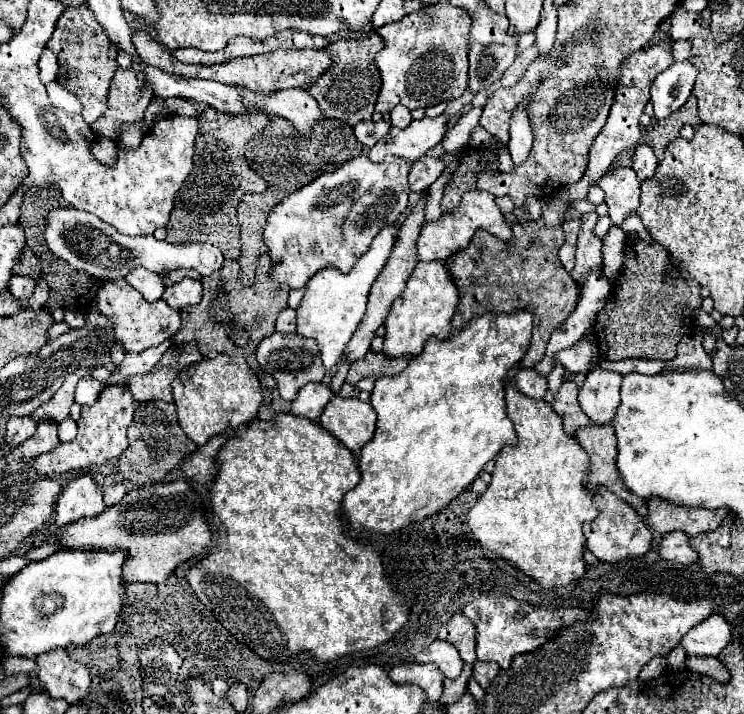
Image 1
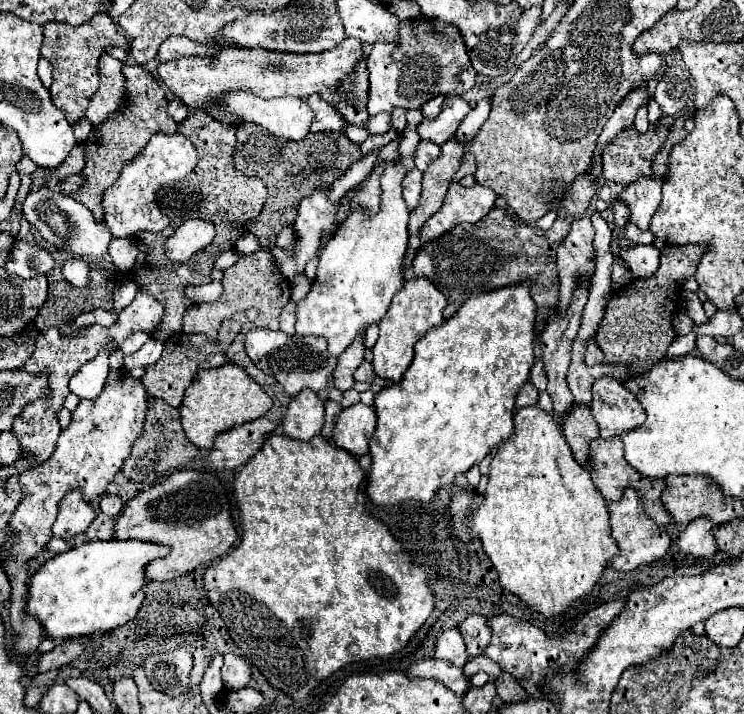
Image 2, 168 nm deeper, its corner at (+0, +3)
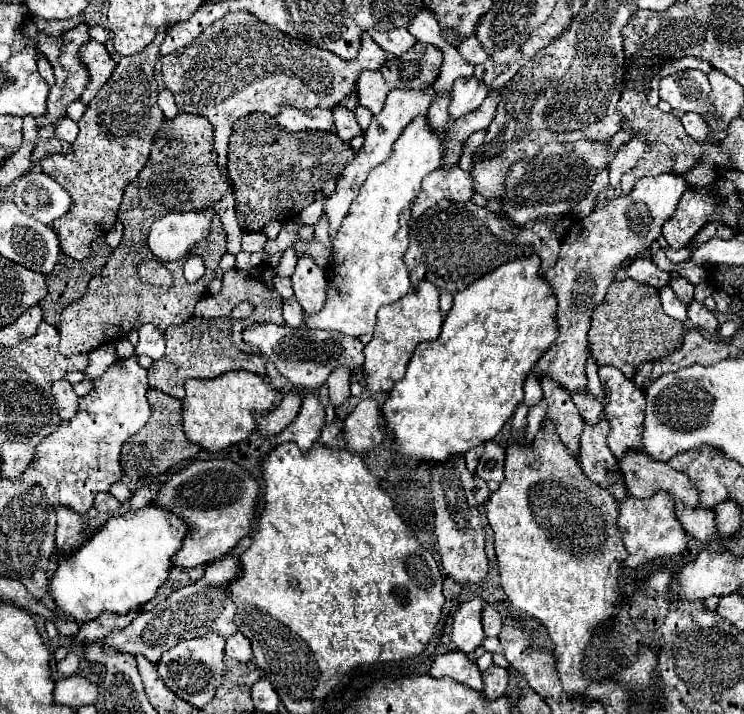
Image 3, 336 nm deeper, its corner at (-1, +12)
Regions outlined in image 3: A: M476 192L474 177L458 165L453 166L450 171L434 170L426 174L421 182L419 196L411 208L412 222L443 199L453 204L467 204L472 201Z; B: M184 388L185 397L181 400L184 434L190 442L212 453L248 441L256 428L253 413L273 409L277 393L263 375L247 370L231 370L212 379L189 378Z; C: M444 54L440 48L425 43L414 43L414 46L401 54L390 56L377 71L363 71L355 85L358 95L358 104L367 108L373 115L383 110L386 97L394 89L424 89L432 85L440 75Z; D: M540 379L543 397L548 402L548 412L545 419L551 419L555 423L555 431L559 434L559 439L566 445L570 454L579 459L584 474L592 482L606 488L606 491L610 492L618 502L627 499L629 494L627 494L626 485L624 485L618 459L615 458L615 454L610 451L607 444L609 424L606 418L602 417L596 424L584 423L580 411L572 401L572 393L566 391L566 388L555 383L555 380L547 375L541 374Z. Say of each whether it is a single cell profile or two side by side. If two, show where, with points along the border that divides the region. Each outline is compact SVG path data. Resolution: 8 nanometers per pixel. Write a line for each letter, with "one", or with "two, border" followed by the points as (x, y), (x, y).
A: one
B: one
C: one
D: two, border (585, 423), (579, 435), (579, 458)

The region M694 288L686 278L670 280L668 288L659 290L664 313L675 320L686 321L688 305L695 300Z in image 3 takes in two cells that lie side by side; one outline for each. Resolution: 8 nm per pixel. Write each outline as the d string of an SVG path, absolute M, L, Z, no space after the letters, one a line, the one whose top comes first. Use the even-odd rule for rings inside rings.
M678 278L677 280L670 280L668 288L671 288L673 292L676 293L678 297L684 304L689 305L694 299L694 285L686 278Z
M664 288L659 291L664 313L675 320L686 321L688 305L676 297L676 293L671 288Z

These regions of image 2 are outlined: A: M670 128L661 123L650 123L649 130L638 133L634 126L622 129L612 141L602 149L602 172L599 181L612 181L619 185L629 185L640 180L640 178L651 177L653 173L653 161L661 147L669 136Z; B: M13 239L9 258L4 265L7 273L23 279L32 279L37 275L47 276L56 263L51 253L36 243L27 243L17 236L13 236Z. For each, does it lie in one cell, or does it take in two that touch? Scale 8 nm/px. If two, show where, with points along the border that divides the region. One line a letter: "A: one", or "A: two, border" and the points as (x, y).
A: one
B: one

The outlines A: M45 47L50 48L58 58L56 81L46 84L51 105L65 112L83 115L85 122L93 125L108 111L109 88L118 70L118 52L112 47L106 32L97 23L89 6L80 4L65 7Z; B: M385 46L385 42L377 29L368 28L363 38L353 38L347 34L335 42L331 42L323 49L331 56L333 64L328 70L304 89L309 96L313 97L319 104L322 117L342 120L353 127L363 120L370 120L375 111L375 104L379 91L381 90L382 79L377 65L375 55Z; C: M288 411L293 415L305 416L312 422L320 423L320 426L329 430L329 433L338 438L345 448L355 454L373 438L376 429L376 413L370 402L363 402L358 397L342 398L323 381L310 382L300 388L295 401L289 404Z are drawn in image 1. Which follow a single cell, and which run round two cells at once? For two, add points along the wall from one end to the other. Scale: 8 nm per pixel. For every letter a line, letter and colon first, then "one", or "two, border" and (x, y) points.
A: two, border (55, 81), (77, 98), (82, 106), (82, 114)
B: one
C: two, border (336, 395), (324, 406), (319, 415), (318, 422)

